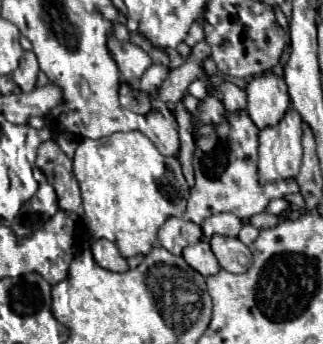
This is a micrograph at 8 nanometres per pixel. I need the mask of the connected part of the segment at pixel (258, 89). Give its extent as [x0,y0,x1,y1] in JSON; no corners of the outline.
[246,71,290,129]

